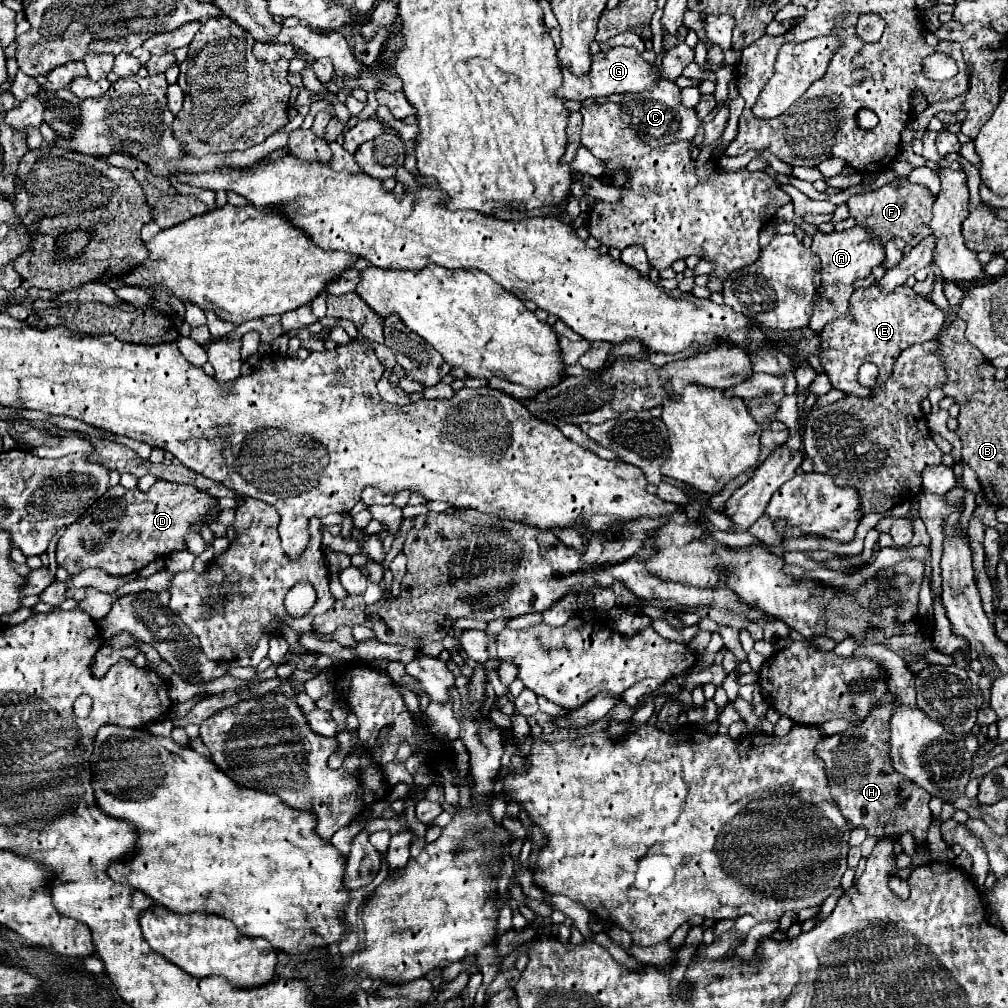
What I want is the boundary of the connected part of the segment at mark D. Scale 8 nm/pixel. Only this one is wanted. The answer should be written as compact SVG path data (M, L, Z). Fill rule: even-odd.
M157 480L147 492L141 492L137 488L133 490L125 490L121 484L115 488L109 488L91 508L87 508L87 512L75 520L59 538L57 544L57 564L67 568L67 572L71 576L87 570L87 568L101 568L111 576L127 576L135 570L145 568L149 562L153 562L155 558L165 558L175 550L185 550L185 534L195 528L201 530L201 524L209 524L209 528L213 530L213 534L217 536L225 536L227 528L217 522L217 514L221 512L221 508L213 508L213 498L207 492L201 492L193 486L185 486L185 484L171 484L165 480Z

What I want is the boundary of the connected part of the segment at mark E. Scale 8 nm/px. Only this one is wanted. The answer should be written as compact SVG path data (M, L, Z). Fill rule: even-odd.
M877 284L859 288L851 296L849 312L851 318L833 320L821 330L825 346L821 354L821 366L829 376L833 388L853 396L871 396L873 392L871 388L863 388L857 382L857 370L861 364L873 362L879 368L877 384L883 384L891 376L893 364L899 354L917 342L935 340L945 322L945 314L941 308L915 294L913 288L907 286L899 286L891 294L885 294Z

